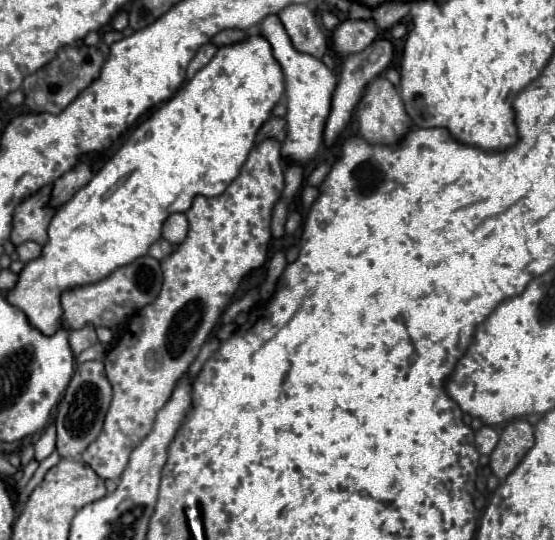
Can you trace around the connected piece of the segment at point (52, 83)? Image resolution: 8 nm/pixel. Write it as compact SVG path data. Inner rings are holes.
M71 45L71 47L63 47L59 49L59 55L43 69L39 69L37 73L29 75L23 81L23 93L25 93L25 105L35 111L35 113L61 113L69 103L73 103L77 99L77 95L87 89L101 73L105 59L101 55L101 51L97 47L87 47L87 45ZM35 91L43 91L47 97L45 105L37 105L33 95Z

